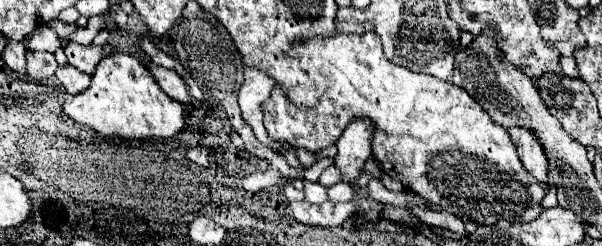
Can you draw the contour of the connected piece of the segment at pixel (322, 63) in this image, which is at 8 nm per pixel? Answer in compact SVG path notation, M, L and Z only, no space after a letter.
M375 32L361 36L335 34L311 40L295 40L283 58L283 66L293 70L307 70L315 98L311 106L299 108L291 104L287 96L283 96L283 88L273 88L269 100L263 104L263 114L265 128L275 140L319 152L327 146L333 146L351 120L367 118L373 122L373 158L381 164L381 170L387 176L397 178L407 190L441 206L441 210L475 224L493 224L501 218L517 220L525 208L539 206L549 190L547 184L537 182L523 168L507 130L497 126L463 88L437 80L435 76L417 74L391 64L385 58L381 40L375 36Z

